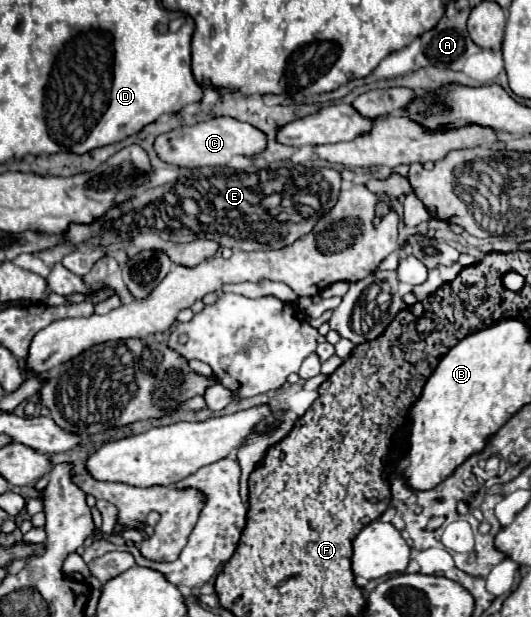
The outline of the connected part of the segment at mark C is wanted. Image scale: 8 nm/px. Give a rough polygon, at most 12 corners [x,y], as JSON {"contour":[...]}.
{"contour":[[233,117],[161,133],[165,163],[227,165],[265,149],[265,135]]}

